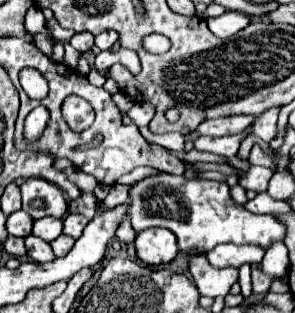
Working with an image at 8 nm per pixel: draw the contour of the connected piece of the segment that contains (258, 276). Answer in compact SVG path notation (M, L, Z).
M253 267L253 293L269 293L269 287L275 277L265 275L261 267Z

